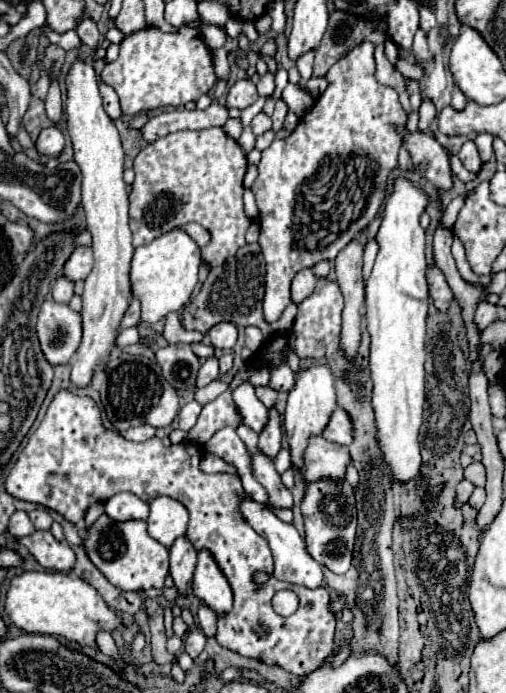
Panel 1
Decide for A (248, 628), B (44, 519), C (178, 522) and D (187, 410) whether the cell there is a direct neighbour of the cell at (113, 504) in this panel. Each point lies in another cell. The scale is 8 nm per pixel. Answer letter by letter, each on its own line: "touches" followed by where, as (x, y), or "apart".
A: touches (130, 492)
B: apart
C: touches (149, 511)
D: apart

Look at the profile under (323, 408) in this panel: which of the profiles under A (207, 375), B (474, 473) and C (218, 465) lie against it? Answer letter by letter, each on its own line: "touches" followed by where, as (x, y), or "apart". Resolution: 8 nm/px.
A: apart
B: apart
C: apart

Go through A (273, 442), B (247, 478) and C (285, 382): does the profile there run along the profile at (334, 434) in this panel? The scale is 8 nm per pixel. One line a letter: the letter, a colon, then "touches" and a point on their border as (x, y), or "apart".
A: apart
B: apart
C: apart

